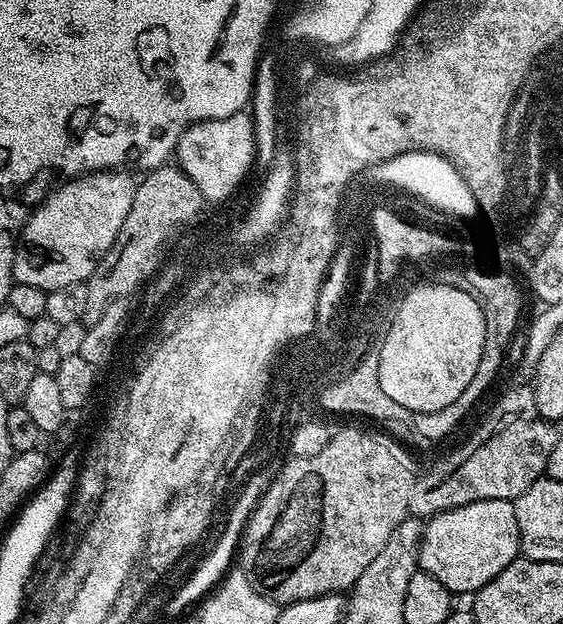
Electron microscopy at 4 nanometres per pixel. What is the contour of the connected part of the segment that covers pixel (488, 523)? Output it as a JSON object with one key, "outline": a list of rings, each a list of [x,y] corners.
{"outline":[[[484,499],[473,501],[464,507],[449,509],[443,513],[436,513],[425,522],[422,530],[422,542],[418,544],[418,569],[432,575],[444,583],[451,594],[467,593],[473,595],[488,584],[508,563],[517,561],[520,556],[518,544],[518,528],[516,527],[516,511],[513,501],[504,499]]]}

